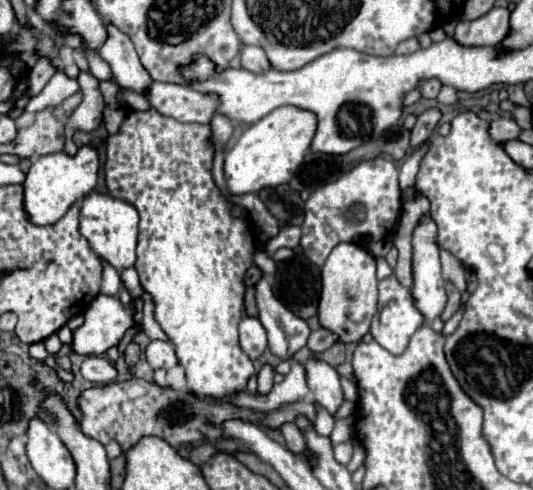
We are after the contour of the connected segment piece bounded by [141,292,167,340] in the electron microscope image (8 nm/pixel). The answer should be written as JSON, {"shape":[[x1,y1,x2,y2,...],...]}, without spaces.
{"shape":[[143,292,143,296,141,296,141,300,143,300,143,332,151,338,151,340,167,340,167,336,165,336,165,332,161,330,161,326,155,322,155,318,153,318,153,310,155,310,155,304,153,304,153,298,151,298,151,294,147,294,147,292]]}

